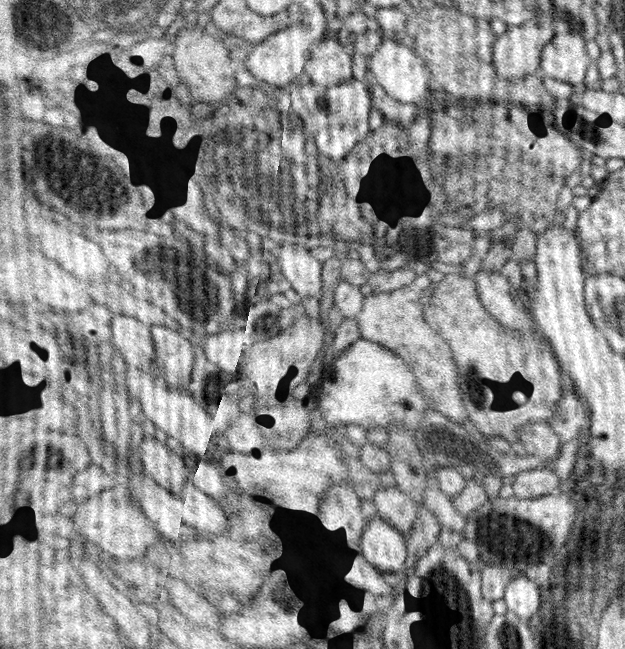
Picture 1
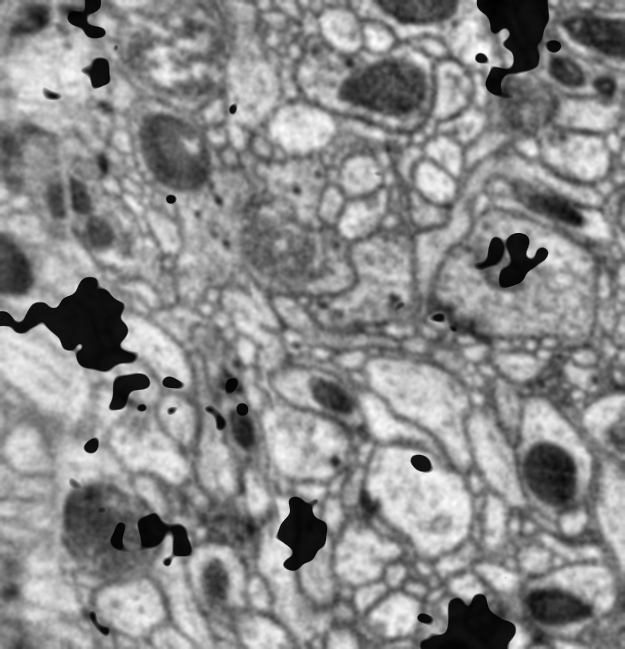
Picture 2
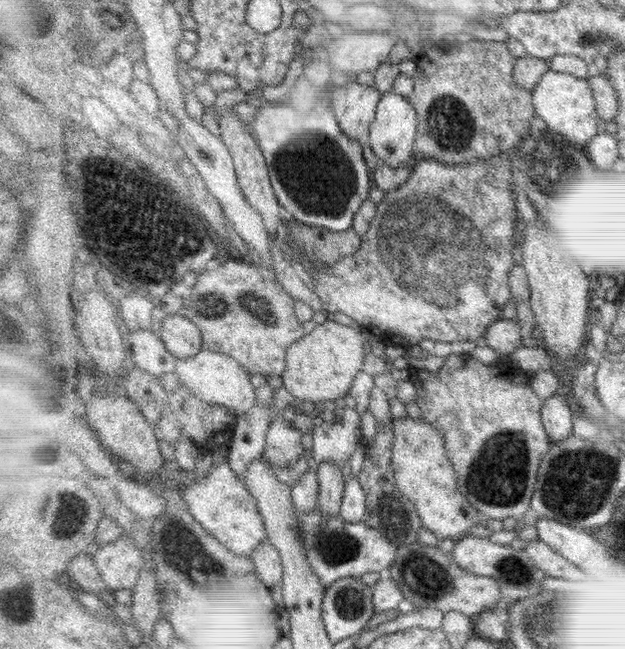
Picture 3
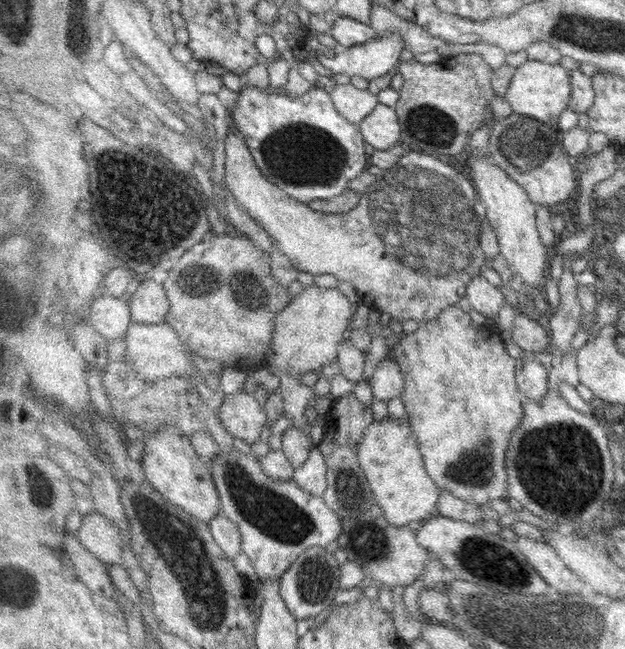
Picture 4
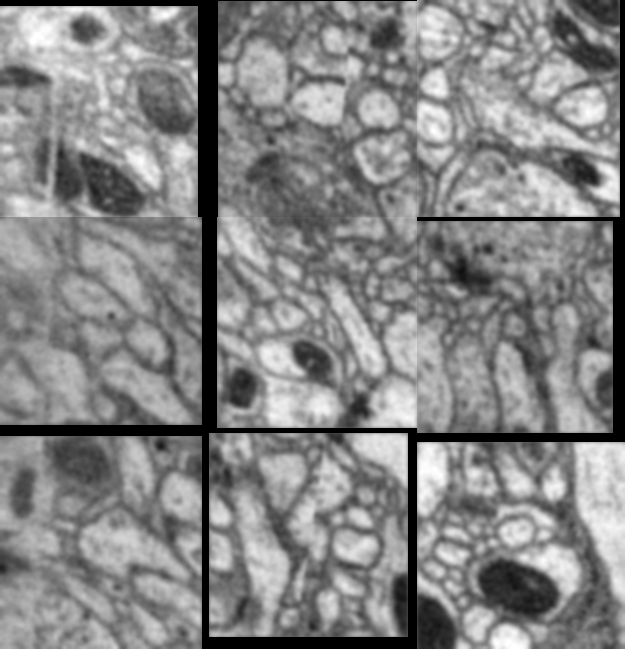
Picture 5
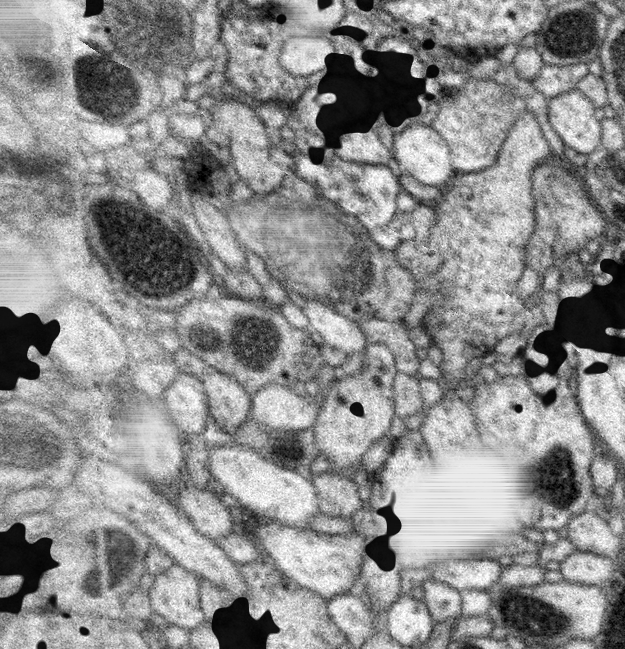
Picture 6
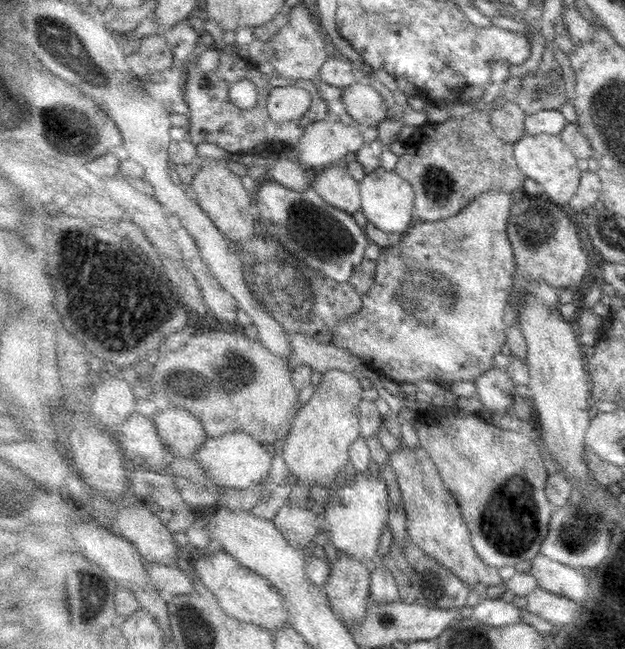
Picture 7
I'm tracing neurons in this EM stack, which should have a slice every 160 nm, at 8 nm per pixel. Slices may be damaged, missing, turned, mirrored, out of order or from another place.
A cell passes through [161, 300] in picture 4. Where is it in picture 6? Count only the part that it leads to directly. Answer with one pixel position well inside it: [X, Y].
[230, 404]

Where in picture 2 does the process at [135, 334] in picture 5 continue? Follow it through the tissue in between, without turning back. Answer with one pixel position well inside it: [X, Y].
[180, 416]

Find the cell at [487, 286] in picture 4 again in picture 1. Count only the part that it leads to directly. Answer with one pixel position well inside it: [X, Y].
[500, 296]

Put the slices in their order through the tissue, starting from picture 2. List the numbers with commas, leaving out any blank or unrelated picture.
2, 5, 1, 6, 7, 3, 4

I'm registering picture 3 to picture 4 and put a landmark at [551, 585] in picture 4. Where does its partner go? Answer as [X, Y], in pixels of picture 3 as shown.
[560, 582]

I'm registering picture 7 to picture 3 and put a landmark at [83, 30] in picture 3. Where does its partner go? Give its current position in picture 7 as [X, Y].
[60, 122]

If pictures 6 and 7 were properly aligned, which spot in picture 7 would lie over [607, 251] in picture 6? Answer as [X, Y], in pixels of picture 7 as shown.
[588, 308]

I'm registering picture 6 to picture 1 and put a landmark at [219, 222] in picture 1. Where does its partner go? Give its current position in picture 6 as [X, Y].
[273, 278]

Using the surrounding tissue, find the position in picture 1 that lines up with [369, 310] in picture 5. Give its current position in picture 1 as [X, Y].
[338, 294]

